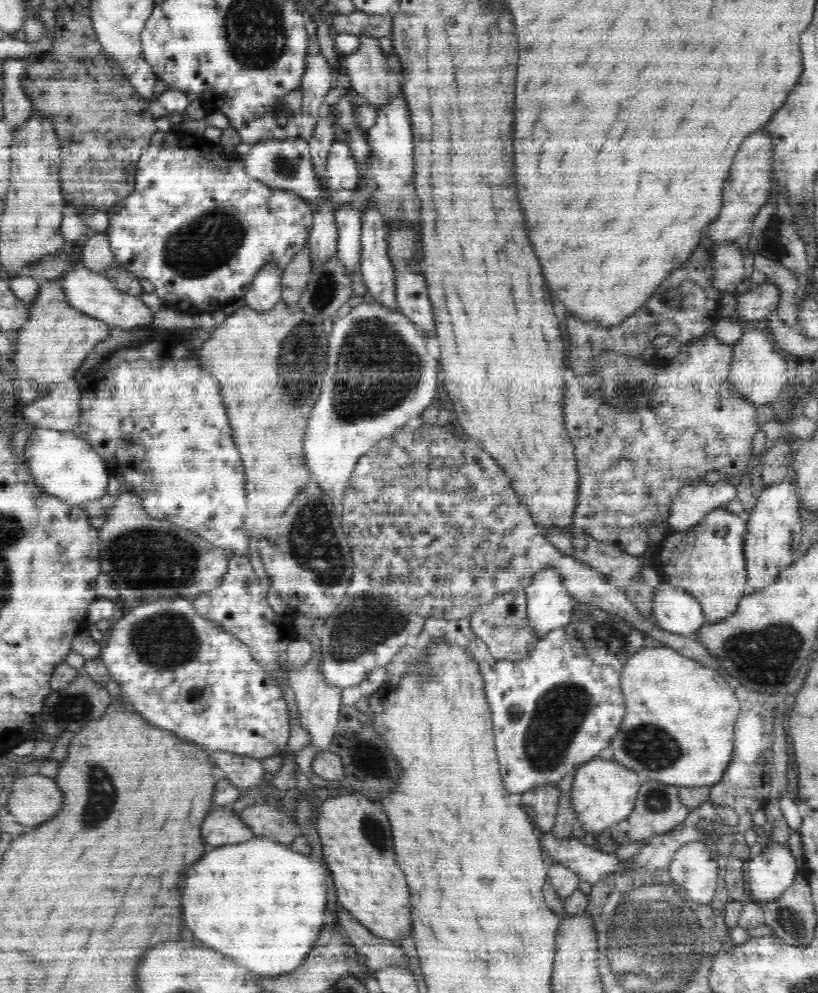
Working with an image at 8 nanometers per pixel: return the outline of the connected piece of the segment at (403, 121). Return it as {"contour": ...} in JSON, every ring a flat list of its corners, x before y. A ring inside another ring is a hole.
{"contour":[[402,94,395,101,388,102,386,106,376,107,376,111,378,111,376,124,367,131,369,162,365,163,365,168,368,164,368,170,364,174,366,186,362,186,362,192,356,192,356,198,350,203,350,208,360,211,360,214,376,209,380,217,386,218,388,222,404,218,416,226,422,241,421,222,418,222,420,199,414,190,404,190,410,182,413,182,415,171,412,121,410,121,408,103]]}

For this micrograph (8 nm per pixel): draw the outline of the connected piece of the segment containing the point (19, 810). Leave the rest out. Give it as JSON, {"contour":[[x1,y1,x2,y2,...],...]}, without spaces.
{"contour":[[26,775,10,788,7,810,22,826,36,827,63,808,63,791,54,778]]}

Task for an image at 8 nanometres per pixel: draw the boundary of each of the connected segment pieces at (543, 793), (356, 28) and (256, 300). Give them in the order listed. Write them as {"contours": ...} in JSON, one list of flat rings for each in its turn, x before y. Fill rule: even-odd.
{"contours":[[[538,786,526,790,517,799,530,814,534,814,536,820,532,820,536,828,542,833,549,832,554,828,554,820,558,812,558,799,561,791,557,786]],[[355,10,350,13,332,15,332,28,336,33,347,32,356,35,382,38,390,37,393,14,368,14]],[[264,265,244,296,247,306,257,311,272,308,282,298,281,278,282,272,276,265]]]}

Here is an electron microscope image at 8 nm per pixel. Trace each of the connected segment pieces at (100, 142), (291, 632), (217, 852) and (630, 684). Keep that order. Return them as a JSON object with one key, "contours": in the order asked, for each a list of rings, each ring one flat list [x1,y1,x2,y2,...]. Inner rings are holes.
{"contours":[[[65,2,54,14,55,25,50,31,55,38,52,48,39,62,30,65,28,74,21,80,22,88,33,107,54,124,60,138,60,180,66,204,73,206,78,214,86,208,107,211,135,189,138,161,157,132,156,119,150,114,149,100,140,97,122,73,122,67,99,43,90,16,76,14]],[[229,553,227,559,228,570,223,582,215,590,194,598,192,607,200,617,213,620,222,630,248,646,252,658,260,662,260,666,264,666,264,670,268,670,268,674,272,674,281,687,282,682,288,679,288,673,282,669,282,665,287,661,288,646,300,636,298,626,284,624,282,617,285,615,276,614,269,606,267,594,260,586,260,578,254,573,249,557],[276,619,278,622,274,623]],[[256,837,236,844,214,848,184,874,182,920,195,938,202,940,208,948,218,950,224,956,236,958,236,964,266,977,283,976,292,968,298,969,309,955,312,945,324,928,326,912,326,876,324,870,310,858,292,852,283,845,264,837]],[[669,647,645,648,629,656,620,672,626,716,612,739,614,761,638,773,640,782,660,781,677,787,713,785,732,760,734,724,740,714,736,692,710,666,685,658]]]}

